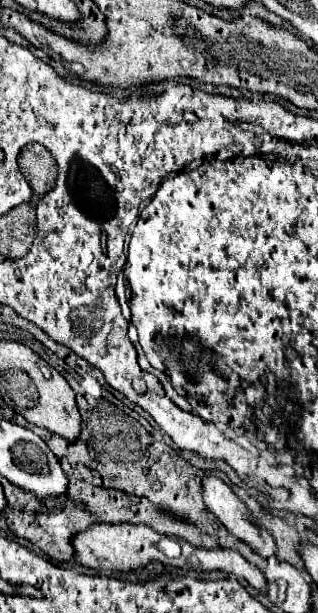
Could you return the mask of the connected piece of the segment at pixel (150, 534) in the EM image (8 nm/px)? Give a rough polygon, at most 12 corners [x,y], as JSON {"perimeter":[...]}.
{"perimeter":[[93,524],[73,538],[87,568],[159,562],[149,526]]}

